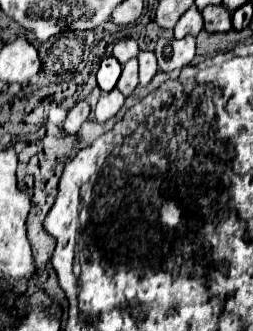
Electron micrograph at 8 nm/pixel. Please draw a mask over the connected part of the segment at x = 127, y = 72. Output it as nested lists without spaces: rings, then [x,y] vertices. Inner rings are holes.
[[[131,58],[129,62],[123,64],[123,72],[121,72],[121,78],[117,82],[117,90],[123,94],[123,96],[129,96],[139,84],[139,74],[137,74],[137,58]]]

